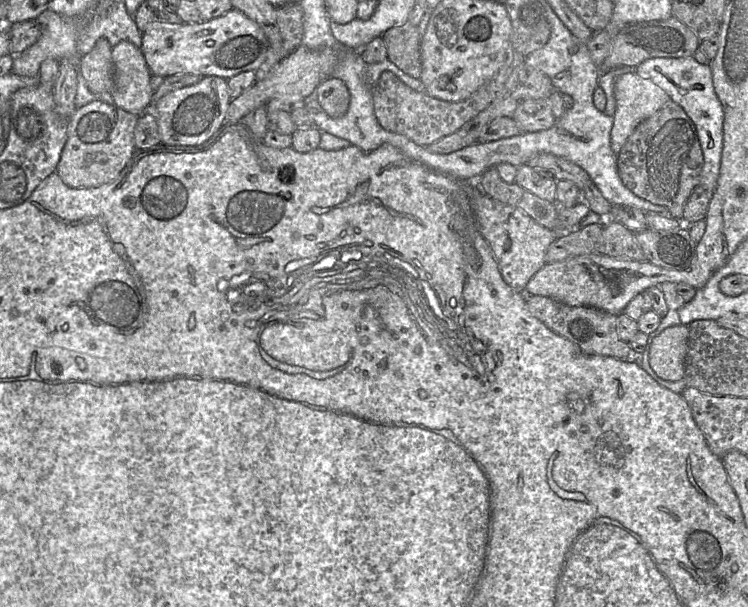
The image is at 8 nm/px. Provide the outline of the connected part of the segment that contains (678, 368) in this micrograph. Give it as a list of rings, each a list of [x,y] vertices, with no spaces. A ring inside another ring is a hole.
[[[682,323],[665,328],[653,340],[649,363],[656,375],[667,381],[685,377],[689,327]]]

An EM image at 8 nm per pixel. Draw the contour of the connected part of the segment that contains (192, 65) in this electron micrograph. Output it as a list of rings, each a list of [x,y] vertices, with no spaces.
[[[237,9],[219,17],[178,25],[155,25],[142,32],[140,49],[151,75],[177,73],[220,76],[229,79],[243,71],[256,71],[265,61],[269,48],[263,29]]]

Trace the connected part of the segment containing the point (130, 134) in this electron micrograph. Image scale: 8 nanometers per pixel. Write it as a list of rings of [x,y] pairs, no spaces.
[[[95,100],[77,108],[69,120],[67,142],[56,172],[72,188],[100,187],[113,182],[136,150],[134,129],[139,115]]]

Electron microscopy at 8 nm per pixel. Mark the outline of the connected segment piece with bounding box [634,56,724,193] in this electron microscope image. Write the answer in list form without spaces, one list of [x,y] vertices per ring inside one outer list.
[[[693,56],[684,58],[651,58],[635,68],[635,73],[651,80],[677,103],[692,120],[703,152],[704,164],[700,175],[700,185],[710,191],[717,186],[723,149],[724,112],[712,81],[710,65],[698,63]]]

